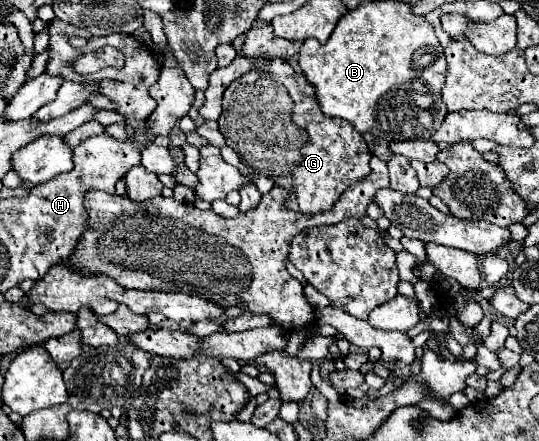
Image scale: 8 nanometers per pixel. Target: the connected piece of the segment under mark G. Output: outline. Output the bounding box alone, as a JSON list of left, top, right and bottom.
[219,58,371,216]

